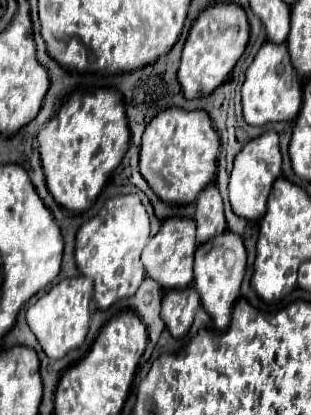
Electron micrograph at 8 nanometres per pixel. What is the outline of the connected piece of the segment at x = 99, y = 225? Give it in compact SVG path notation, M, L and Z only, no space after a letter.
M116 195L104 203L96 217L86 221L76 233L76 263L86 277L94 281L94 301L100 309L108 309L118 299L136 293L144 279L140 253L150 239L150 219L138 195Z

